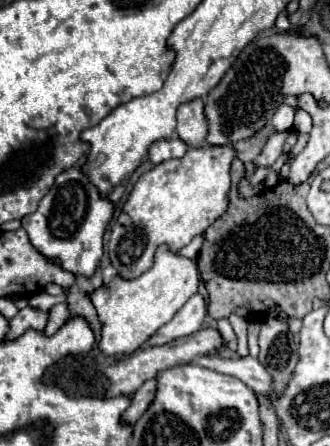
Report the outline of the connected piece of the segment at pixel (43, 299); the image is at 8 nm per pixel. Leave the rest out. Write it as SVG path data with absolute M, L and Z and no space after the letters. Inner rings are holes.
M38 293L38 295L30 297L28 303L30 303L32 307L36 307L36 309L48 311L48 309L52 309L56 303L66 301L66 297L68 297L68 293L62 293L62 295L56 295L56 297L50 297L50 295L46 295L46 293Z

